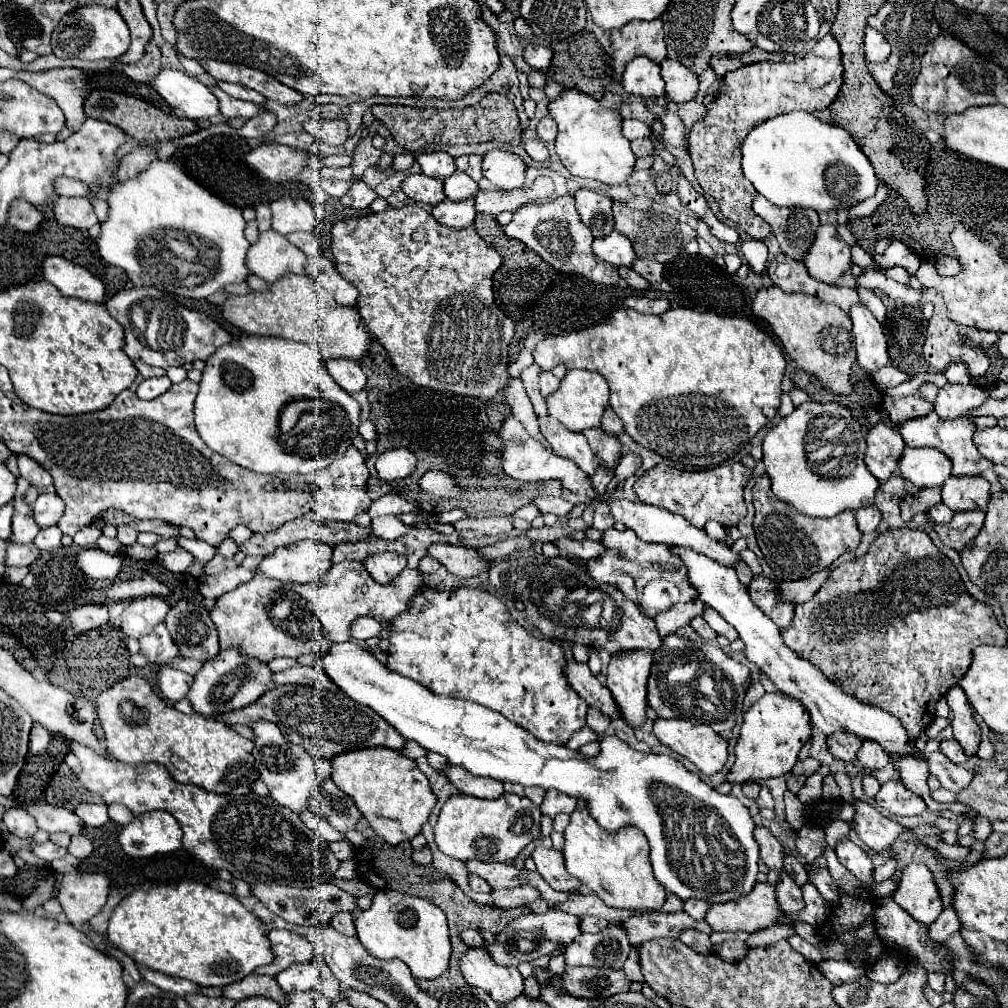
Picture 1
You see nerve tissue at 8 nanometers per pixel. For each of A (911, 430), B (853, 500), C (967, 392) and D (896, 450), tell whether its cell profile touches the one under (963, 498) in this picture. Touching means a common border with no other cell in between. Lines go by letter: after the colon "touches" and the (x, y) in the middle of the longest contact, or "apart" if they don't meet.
A: touches (967, 476)
B: apart
C: apart
D: apart

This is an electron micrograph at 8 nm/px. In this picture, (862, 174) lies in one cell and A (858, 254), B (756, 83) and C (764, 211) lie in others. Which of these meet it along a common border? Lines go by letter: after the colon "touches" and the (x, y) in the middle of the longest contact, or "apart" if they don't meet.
A: apart
B: touches (748, 133)
C: touches (785, 206)

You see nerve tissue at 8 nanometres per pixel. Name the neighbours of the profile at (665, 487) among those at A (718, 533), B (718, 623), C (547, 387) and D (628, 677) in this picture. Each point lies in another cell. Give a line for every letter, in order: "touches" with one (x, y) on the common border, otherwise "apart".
A: touches (716, 521)
B: apart
C: apart
D: apart

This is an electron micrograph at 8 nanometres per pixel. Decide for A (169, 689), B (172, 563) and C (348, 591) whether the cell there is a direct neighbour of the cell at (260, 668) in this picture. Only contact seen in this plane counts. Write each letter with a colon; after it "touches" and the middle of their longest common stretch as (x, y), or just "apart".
A: touches (190, 686)
B: apart
C: touches (245, 653)

